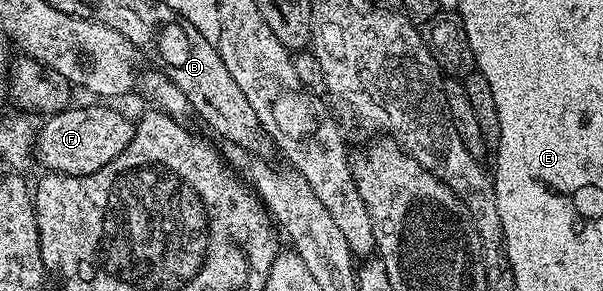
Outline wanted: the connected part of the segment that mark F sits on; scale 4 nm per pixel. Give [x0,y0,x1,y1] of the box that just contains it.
[35,105,134,175]

